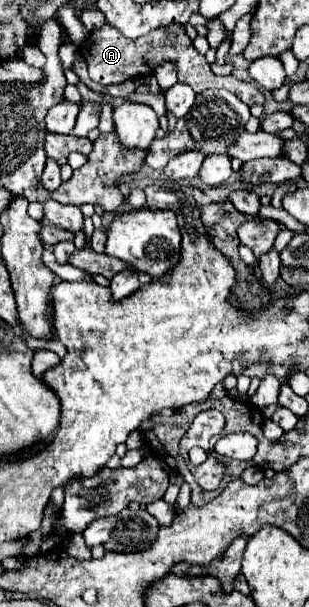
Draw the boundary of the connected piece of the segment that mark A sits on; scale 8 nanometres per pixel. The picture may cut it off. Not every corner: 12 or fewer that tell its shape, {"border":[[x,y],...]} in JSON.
{"border":[[106,24],[80,52],[106,86],[150,76],[172,62],[198,94],[226,88],[264,104],[254,82],[214,74],[184,26],[126,40]]}

